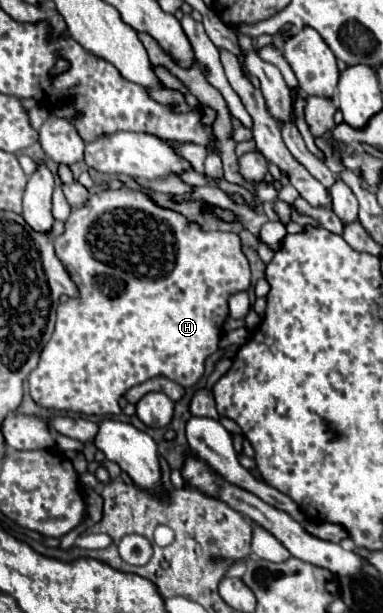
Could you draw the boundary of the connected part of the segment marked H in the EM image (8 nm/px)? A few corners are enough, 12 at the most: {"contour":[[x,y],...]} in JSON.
{"contour":[[140,190],[54,240],[78,298],[28,376],[42,408],[120,414],[184,388],[250,288],[238,234]]}

